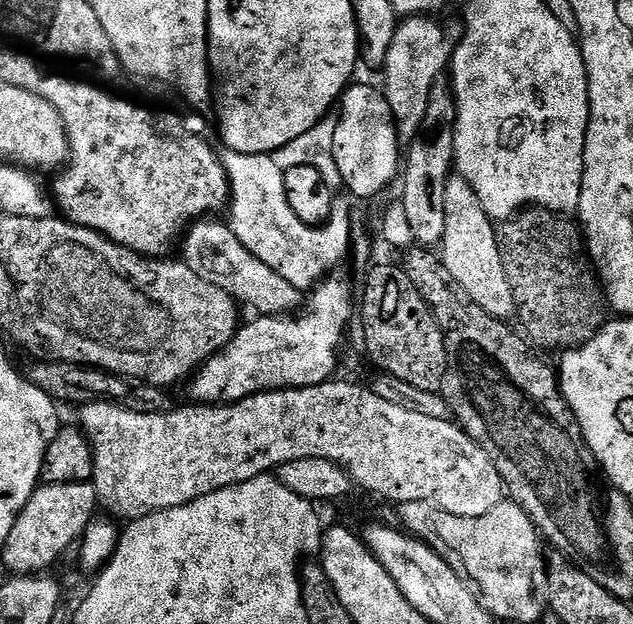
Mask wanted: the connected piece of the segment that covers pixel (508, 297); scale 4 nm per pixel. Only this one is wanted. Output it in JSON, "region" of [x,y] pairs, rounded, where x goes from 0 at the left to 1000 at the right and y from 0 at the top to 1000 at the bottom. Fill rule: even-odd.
{"region":[[[711,280],[706,287],[706,308],[700,319],[700,383],[694,394],[697,418],[712,434],[712,447],[731,468],[769,505],[793,511],[809,510],[817,498],[817,487],[807,466],[807,454],[801,454],[801,441],[795,434],[795,415],[788,415],[788,389],[785,388],[787,362],[763,338],[763,325],[757,325],[757,313],[727,280]]]}

